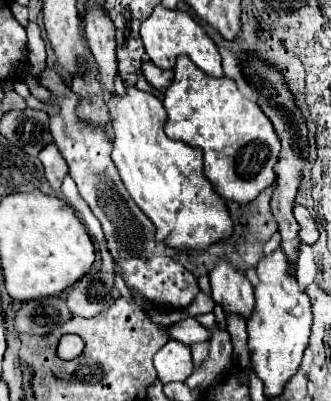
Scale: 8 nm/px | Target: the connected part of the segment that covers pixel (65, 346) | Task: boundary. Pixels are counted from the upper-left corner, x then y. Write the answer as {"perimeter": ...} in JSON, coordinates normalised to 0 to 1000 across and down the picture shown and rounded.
{"perimeter":[[[199,835],[181,845],[181,860],[175,860],[175,890],[181,895],[230,895],[248,875],[224,875],[224,845],[199,845]]]}

